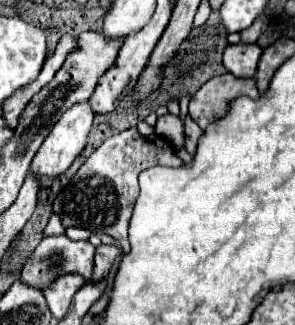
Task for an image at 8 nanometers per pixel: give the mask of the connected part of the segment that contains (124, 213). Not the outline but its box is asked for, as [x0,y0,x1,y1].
[53,127,185,253]

